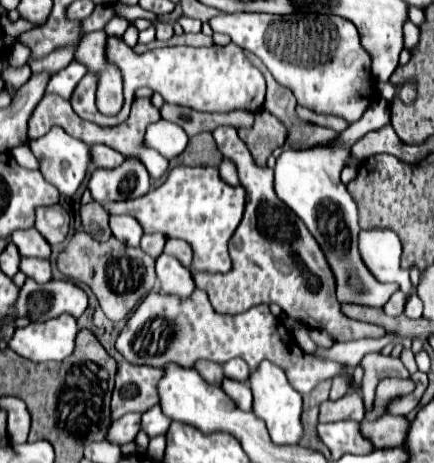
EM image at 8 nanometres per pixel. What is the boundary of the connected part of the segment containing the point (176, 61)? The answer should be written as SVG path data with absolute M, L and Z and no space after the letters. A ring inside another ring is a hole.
M109 37L107 39L107 61L117 65L121 69L123 77L123 95L125 105L115 117L105 117L95 107L95 93L97 93L97 75L87 73L81 83L77 85L71 105L79 117L85 121L93 121L99 127L113 127L127 119L131 103L135 99L135 91L139 87L151 87L157 91L165 103L169 105L181 105L195 111L207 111L207 113L227 113L235 109L247 109L257 113L265 101L265 79L261 71L245 57L243 49L235 43L229 43L225 47L163 47L153 49L147 53L135 53L129 45L125 45L123 39Z

